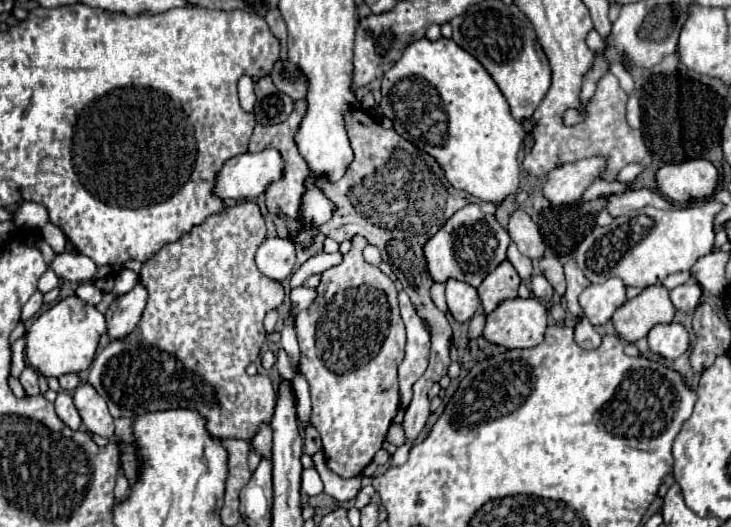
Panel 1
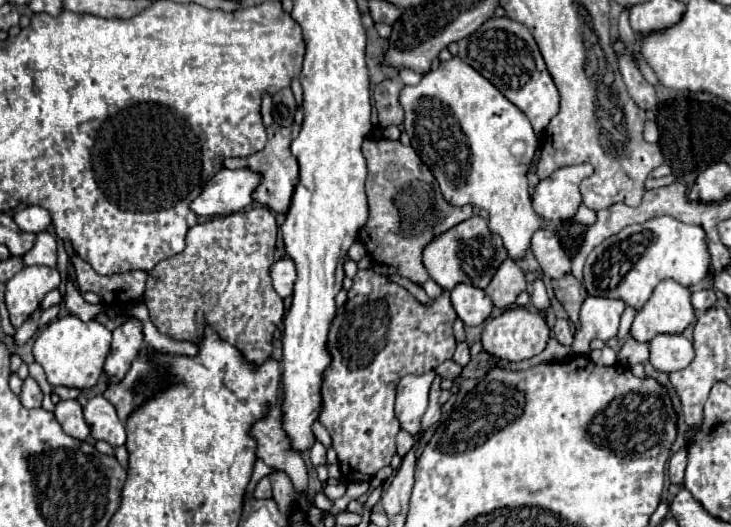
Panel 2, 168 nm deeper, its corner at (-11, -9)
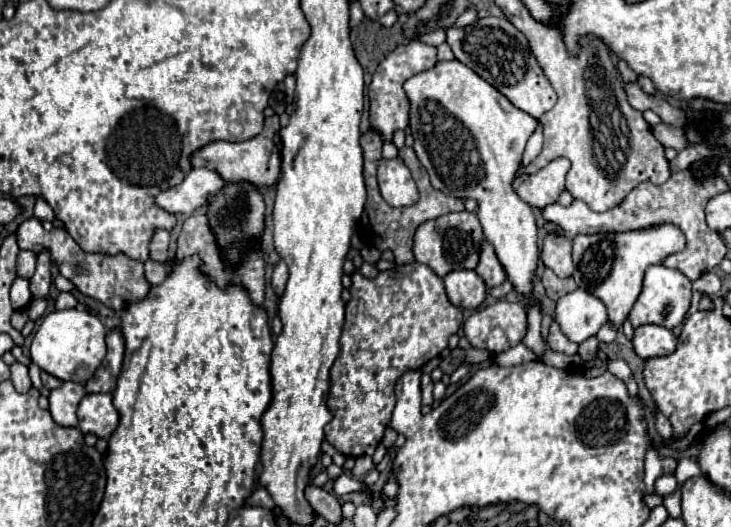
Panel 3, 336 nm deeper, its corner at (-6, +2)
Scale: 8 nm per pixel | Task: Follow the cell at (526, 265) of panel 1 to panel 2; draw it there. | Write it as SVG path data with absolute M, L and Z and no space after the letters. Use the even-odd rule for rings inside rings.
M535 279L533 283L533 295L531 295L531 303L533 307L539 311L539 315L547 317L547 309L549 309L549 297L547 297L547 291L545 291L545 285L541 279Z

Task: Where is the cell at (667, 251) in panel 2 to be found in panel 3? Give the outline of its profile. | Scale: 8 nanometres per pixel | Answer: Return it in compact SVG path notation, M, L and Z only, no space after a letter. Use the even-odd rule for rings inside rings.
M654 224L648 228L628 232L604 232L592 236L574 238L574 280L578 288L598 296L608 308L608 320L618 328L632 310L636 298L642 292L642 282L648 266L664 264L670 254L686 248L686 236L676 224Z

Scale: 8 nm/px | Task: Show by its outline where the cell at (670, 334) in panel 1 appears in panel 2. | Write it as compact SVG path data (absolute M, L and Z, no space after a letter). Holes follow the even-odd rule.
M655 335L649 341L649 363L663 373L673 373L687 367L695 355L693 343L683 335Z

